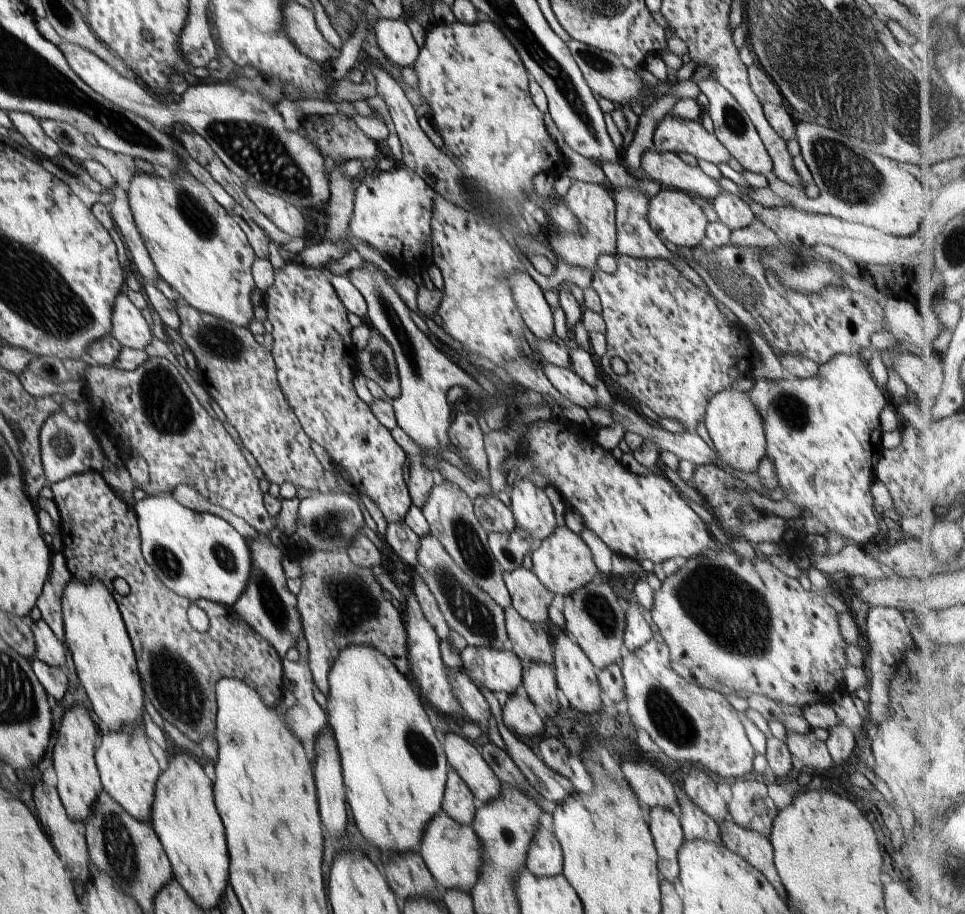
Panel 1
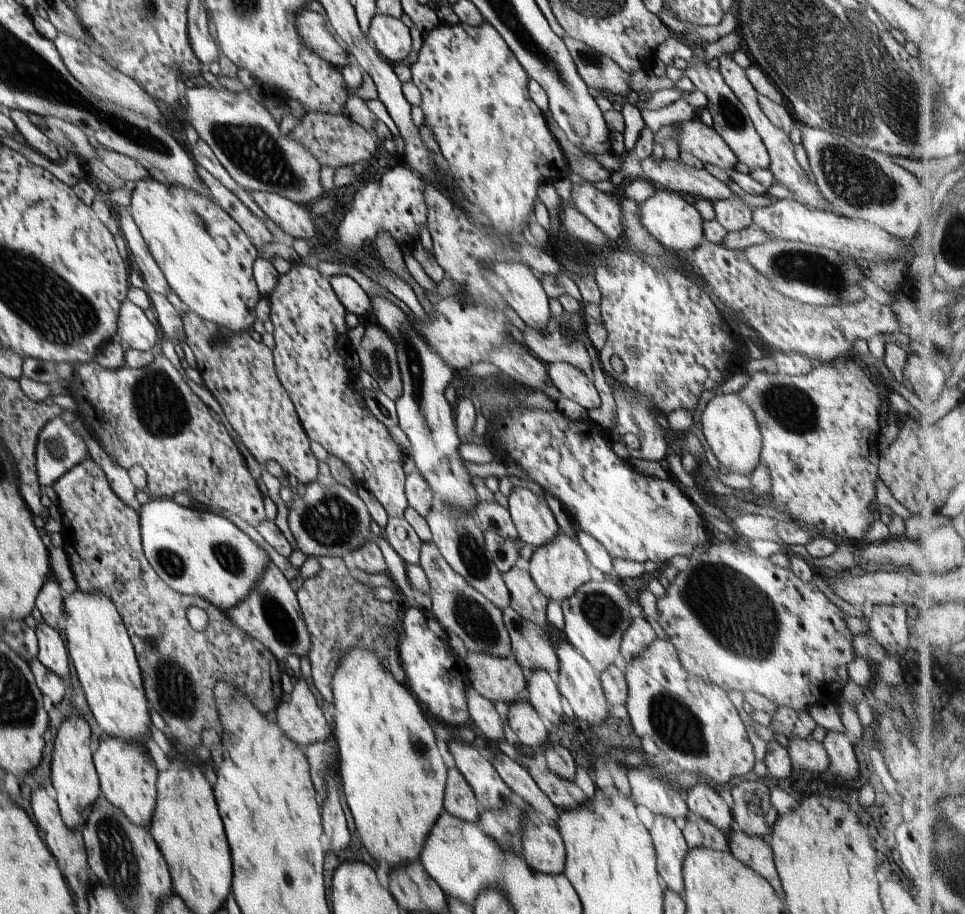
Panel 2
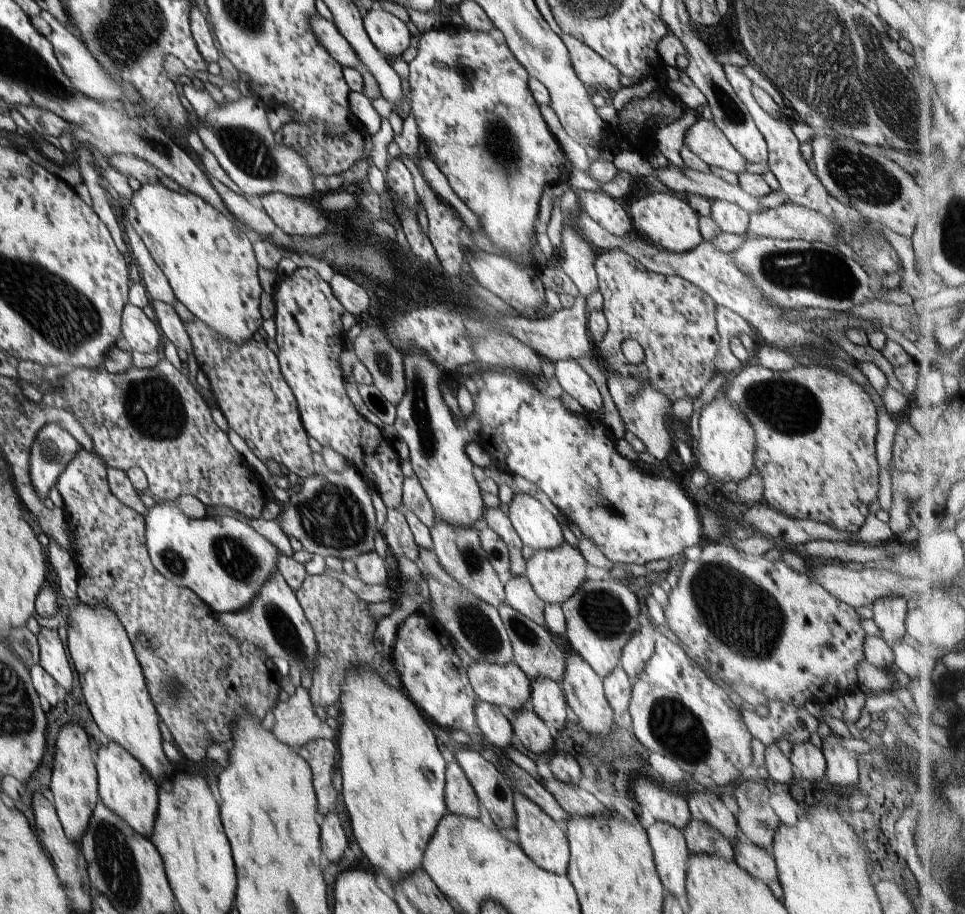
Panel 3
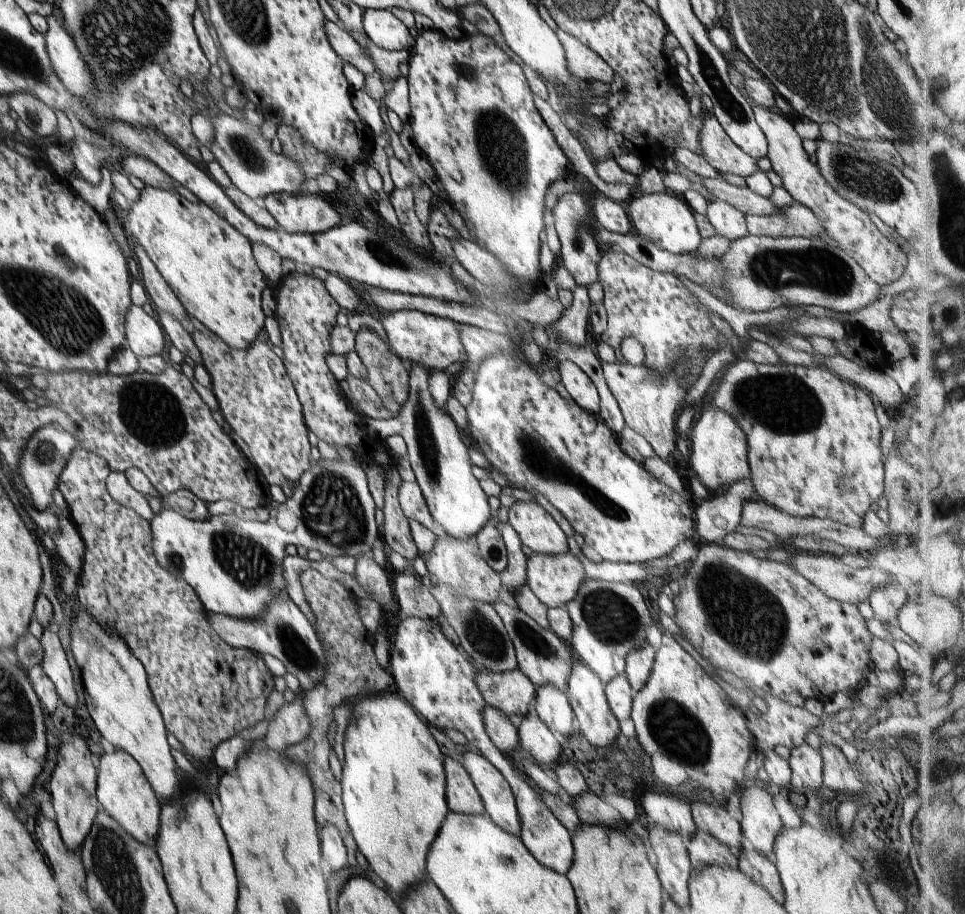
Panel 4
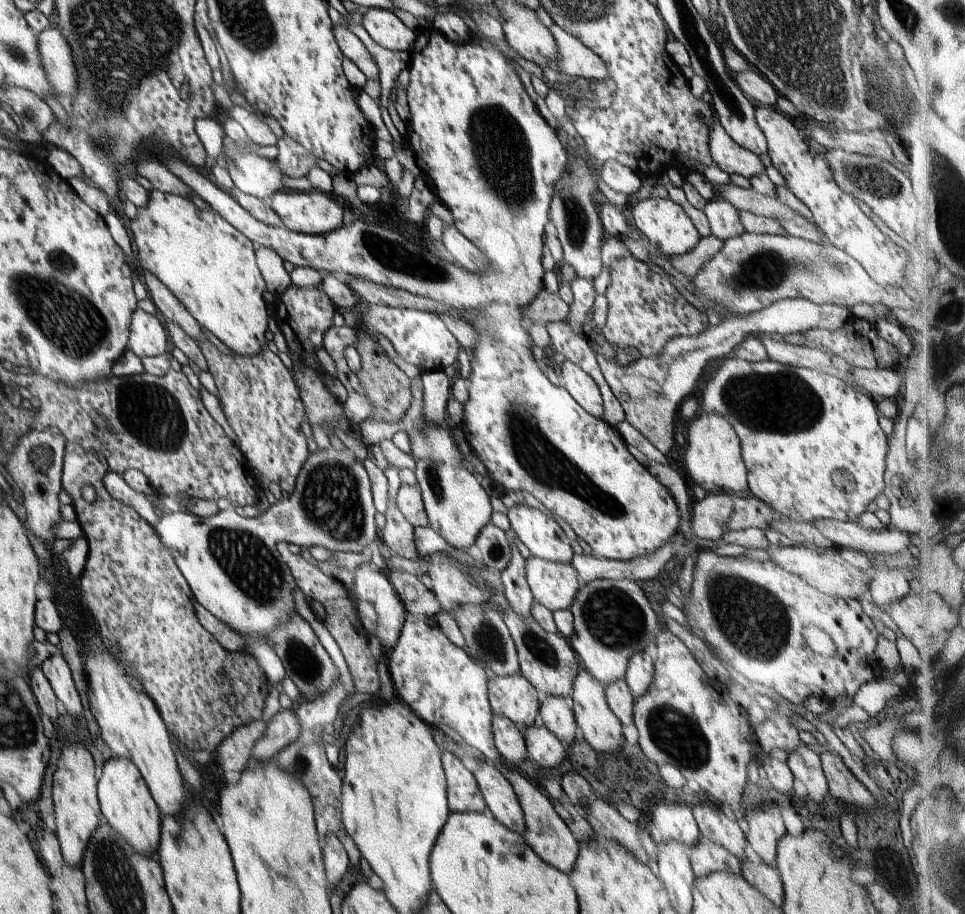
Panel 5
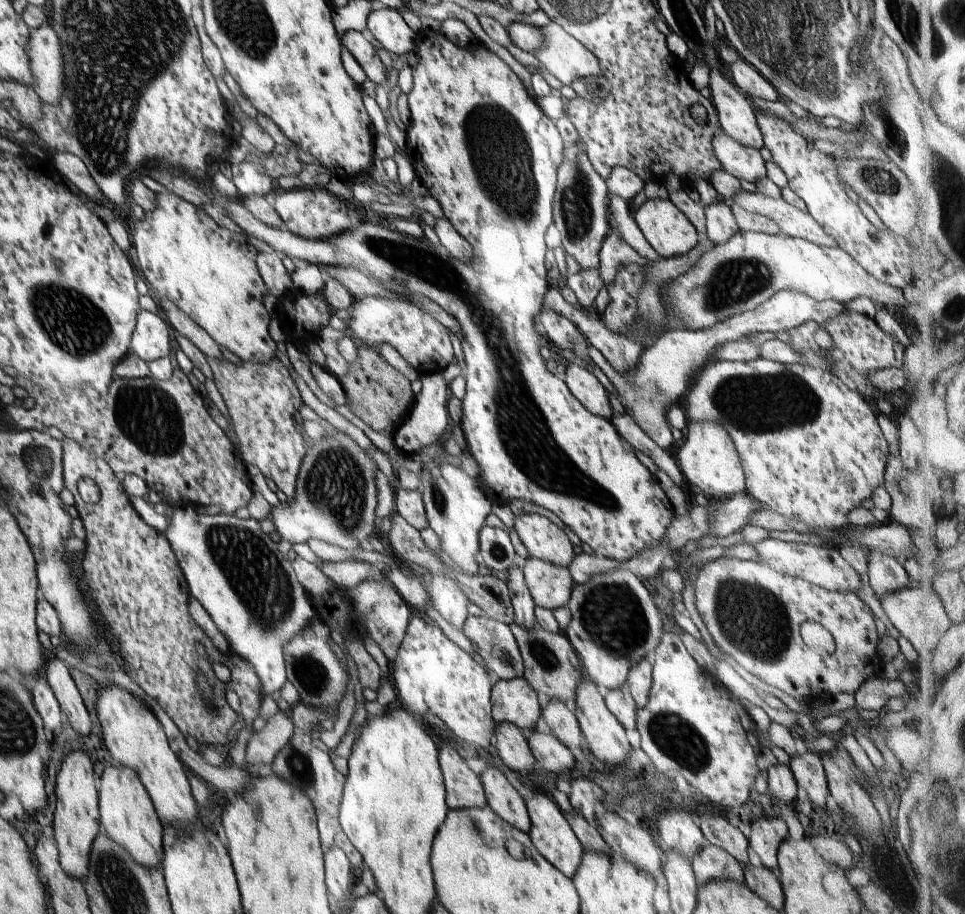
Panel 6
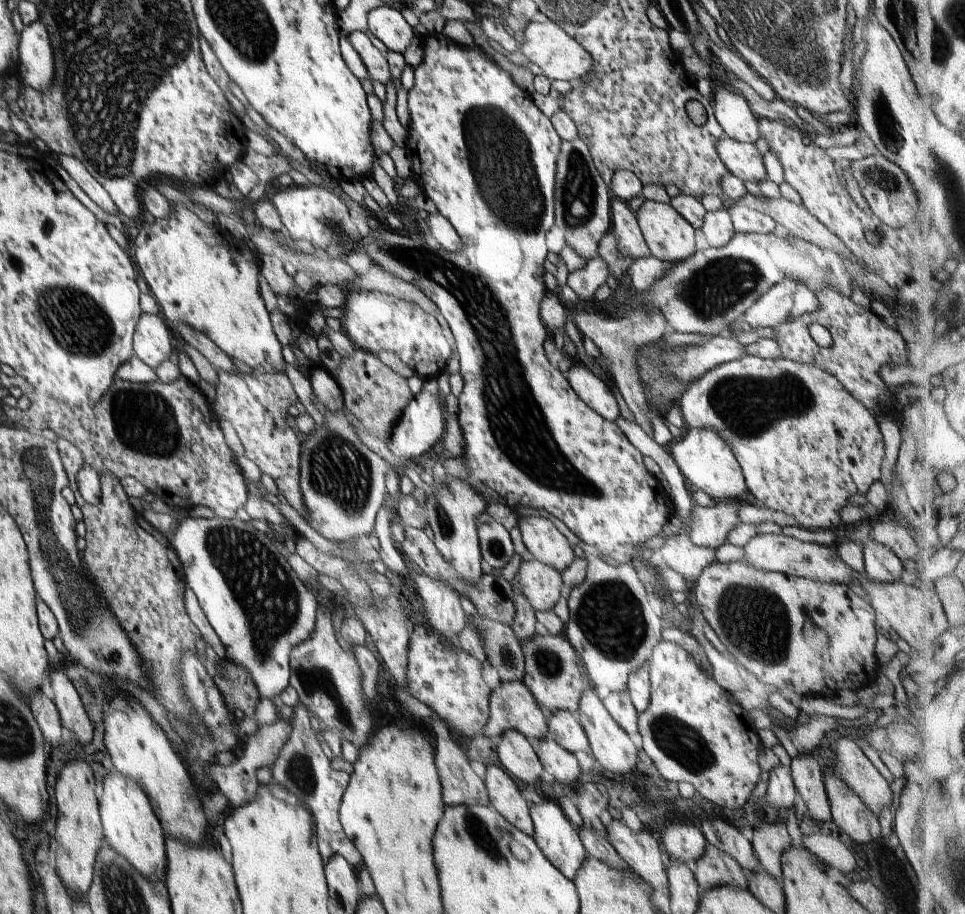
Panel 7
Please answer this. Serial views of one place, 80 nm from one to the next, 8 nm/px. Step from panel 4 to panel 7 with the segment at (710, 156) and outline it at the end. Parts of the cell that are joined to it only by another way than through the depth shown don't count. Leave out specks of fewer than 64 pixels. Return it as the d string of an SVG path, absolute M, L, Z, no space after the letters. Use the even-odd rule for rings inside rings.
M725 136L715 146L726 168L743 183L759 183L767 179L767 170L755 144L741 143Z

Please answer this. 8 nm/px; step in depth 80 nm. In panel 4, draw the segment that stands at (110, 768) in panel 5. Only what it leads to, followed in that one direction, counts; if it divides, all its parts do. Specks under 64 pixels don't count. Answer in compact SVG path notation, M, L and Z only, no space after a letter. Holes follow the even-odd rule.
M115 749L100 757L97 771L97 799L100 808L122 825L132 837L142 844L155 846L160 828L161 803L142 767L125 750Z

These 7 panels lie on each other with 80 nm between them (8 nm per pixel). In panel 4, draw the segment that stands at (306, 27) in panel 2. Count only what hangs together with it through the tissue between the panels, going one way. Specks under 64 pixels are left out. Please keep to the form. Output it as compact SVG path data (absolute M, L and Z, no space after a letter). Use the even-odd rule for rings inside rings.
M325 20L324 30L329 43L333 46L336 54L344 63L355 66L362 74L368 76L375 69L371 56L355 41L355 38L348 34L348 31L340 24Z

